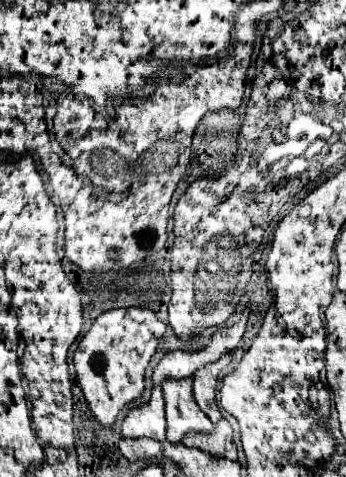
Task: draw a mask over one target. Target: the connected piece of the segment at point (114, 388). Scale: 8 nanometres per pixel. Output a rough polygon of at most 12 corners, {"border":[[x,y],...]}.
{"border":[[150,308],[100,314],[74,352],[100,424],[144,392],[166,324]]}

